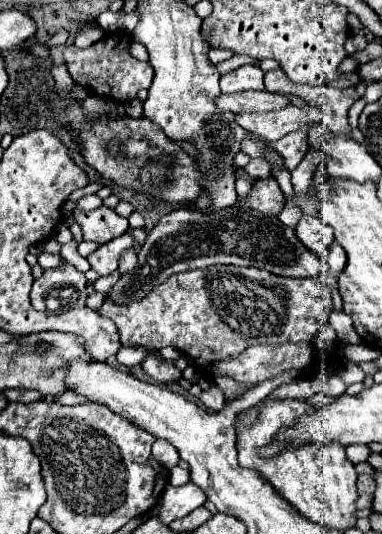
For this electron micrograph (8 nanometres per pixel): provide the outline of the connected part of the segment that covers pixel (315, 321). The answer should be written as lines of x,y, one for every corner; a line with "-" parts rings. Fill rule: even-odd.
213,265
207,269
195,269
171,275
165,283
155,287
145,299
129,303
129,305
115,305
111,299
105,299
99,313
103,317
109,317
115,321
121,343
125,347
147,347
147,349
161,349
167,345
177,347
183,355
189,355
189,359
205,373
213,375
213,381
221,391
225,393
227,401
243,395
241,387
237,387
237,381
227,377
217,377
213,365
217,361
235,359
241,351
245,351
251,345
257,343
301,343
301,341
313,341
321,327
329,321
331,313
331,289
321,283
317,277
307,279
289,279
289,277
277,277
273,273
255,269
255,267
233,267
233,265

